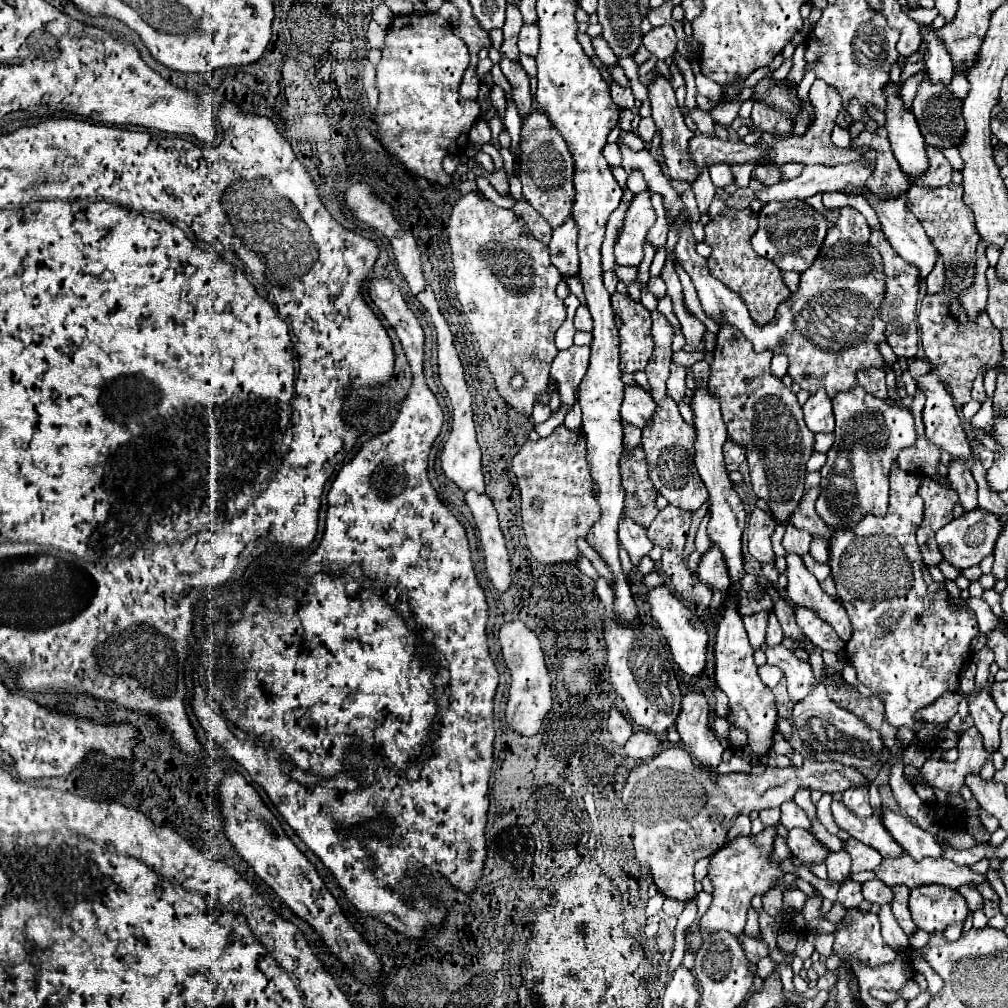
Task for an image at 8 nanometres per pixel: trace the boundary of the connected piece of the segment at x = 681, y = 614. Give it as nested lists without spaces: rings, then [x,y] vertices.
[[[657,587],[649,591],[649,603],[653,621],[659,625],[661,633],[669,641],[671,653],[677,661],[677,665],[691,677],[701,677],[703,669],[707,665],[707,645],[709,645],[709,633],[703,625],[703,621],[695,615],[695,611],[685,605],[681,599],[677,599],[667,587]]]

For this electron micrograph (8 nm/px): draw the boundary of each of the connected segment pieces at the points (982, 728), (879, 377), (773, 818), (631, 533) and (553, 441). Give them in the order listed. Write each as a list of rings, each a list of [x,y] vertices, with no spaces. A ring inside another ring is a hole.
[[[983,689],[979,695],[973,693],[969,697],[969,711],[975,719],[977,731],[983,737],[985,749],[989,753],[995,753],[999,749],[999,721],[1003,715],[997,711],[987,689]]]
[[[869,367],[869,369],[861,369],[857,373],[857,383],[871,395],[879,397],[879,399],[887,399],[887,385],[885,385],[885,371],[879,367]]]
[[[763,809],[763,811],[759,811],[759,819],[765,827],[777,827],[779,825],[779,809]]]
[[[623,517],[619,523],[619,541],[621,541],[623,549],[629,553],[629,559],[635,567],[639,567],[641,559],[645,555],[649,555],[649,551],[653,549],[653,543],[647,537],[647,529],[637,523],[629,523]]]
[[[555,427],[549,437],[527,441],[513,457],[511,469],[521,491],[521,511],[529,507],[529,519],[523,517],[527,547],[539,563],[571,563],[577,565],[583,555],[577,547],[579,537],[587,537],[593,523],[601,517],[595,483],[587,463],[587,441],[581,427]],[[537,507],[539,513],[533,513]]]

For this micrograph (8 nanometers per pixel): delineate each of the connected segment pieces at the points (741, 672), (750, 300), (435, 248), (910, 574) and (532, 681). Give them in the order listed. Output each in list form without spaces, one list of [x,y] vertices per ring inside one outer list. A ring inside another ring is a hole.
[[[733,601],[727,603],[727,613],[723,615],[717,627],[717,643],[715,643],[715,679],[717,687],[729,697],[731,703],[731,723],[749,733],[749,747],[755,755],[765,755],[771,749],[771,737],[777,723],[775,697],[771,689],[761,681],[757,673],[757,665],[753,661],[753,647],[747,639],[747,631],[743,627],[741,615],[737,615],[737,605]]]
[[[713,199],[713,203],[709,205],[709,213],[711,223],[705,225],[705,243],[713,249],[707,261],[711,275],[743,299],[752,319],[758,325],[771,322],[779,303],[785,301],[791,291],[783,283],[781,271],[777,271],[777,267],[773,267],[769,259],[761,259],[751,247],[751,235],[757,231],[757,215],[749,209],[729,209],[723,205],[721,199]]]
[[[469,193],[465,197],[461,197],[457,201],[457,205],[453,207],[453,213],[449,217],[449,223],[445,223],[445,227],[433,227],[433,229],[427,229],[427,239],[417,239],[417,245],[421,249],[421,255],[423,255],[423,277],[425,281],[429,283],[429,287],[433,289],[437,301],[439,301],[439,309],[451,329],[451,335],[453,335],[453,343],[457,347],[457,353],[459,353],[459,359],[463,363],[463,369],[465,369],[465,379],[469,381],[469,389],[473,391],[473,397],[477,393],[499,393],[501,397],[519,413],[527,418],[531,417],[533,408],[536,404],[537,395],[541,395],[545,389],[547,389],[547,383],[549,383],[549,369],[551,369],[551,361],[555,359],[555,353],[557,353],[557,347],[555,347],[555,333],[557,329],[563,325],[565,321],[565,305],[563,305],[563,299],[559,299],[555,295],[555,287],[557,283],[561,281],[561,273],[551,265],[549,261],[549,247],[541,241],[537,241],[533,235],[527,233],[527,227],[525,223],[521,223],[521,219],[515,217],[513,211],[496,206],[491,201],[479,197],[477,193]],[[515,373],[523,373],[525,377],[525,383],[523,388],[515,390],[511,387],[511,379]]]
[[[893,461],[893,467],[891,467],[891,473],[889,473],[889,483],[891,483],[891,493],[889,493],[889,511],[885,517],[875,517],[875,515],[865,515],[861,519],[861,523],[857,523],[855,529],[837,529],[831,539],[829,539],[829,567],[831,567],[831,577],[835,581],[835,589],[837,589],[837,599],[841,601],[841,605],[845,607],[849,619],[851,619],[851,625],[853,625],[853,637],[851,641],[845,645],[845,651],[847,651],[847,659],[851,661],[851,665],[857,669],[857,677],[859,681],[869,687],[869,689],[875,689],[881,693],[881,699],[885,703],[885,719],[887,723],[891,723],[893,727],[909,727],[913,731],[921,729],[923,723],[915,721],[915,713],[921,709],[921,707],[927,707],[931,705],[937,697],[941,697],[943,693],[947,691],[957,691],[959,689],[959,671],[963,667],[963,663],[967,661],[967,655],[971,655],[971,639],[979,633],[979,627],[977,627],[977,617],[971,609],[963,609],[963,607],[951,607],[949,605],[949,595],[947,595],[947,589],[943,583],[935,583],[929,575],[929,569],[927,565],[923,563],[921,559],[921,551],[919,551],[919,545],[917,545],[917,539],[915,539],[915,531],[917,527],[921,525],[921,519],[923,519],[923,503],[921,503],[921,497],[917,495],[917,487],[921,483],[921,475],[913,475],[913,473],[907,473],[907,471],[901,471],[897,461]]]
[[[511,621],[501,627],[499,643],[503,651],[503,659],[511,671],[511,687],[507,701],[507,723],[521,735],[537,735],[545,715],[551,711],[551,675],[545,667],[545,655],[537,635],[527,629],[521,621]]]

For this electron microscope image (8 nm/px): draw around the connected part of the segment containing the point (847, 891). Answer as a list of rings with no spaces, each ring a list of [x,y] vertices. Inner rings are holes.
[[[845,881],[841,883],[839,887],[839,899],[837,899],[845,909],[853,909],[857,907],[861,901],[863,901],[863,895],[861,895],[861,883],[855,883],[855,881]]]

